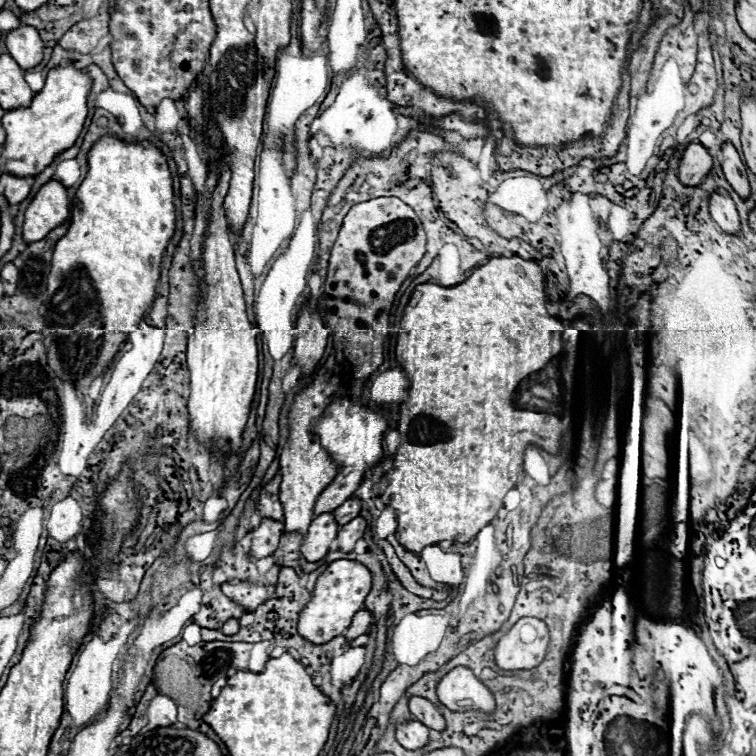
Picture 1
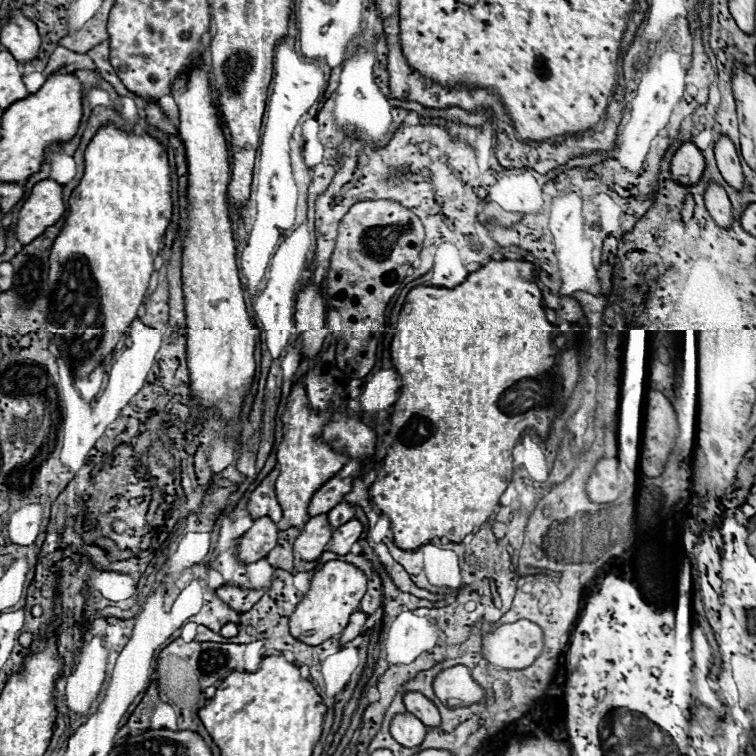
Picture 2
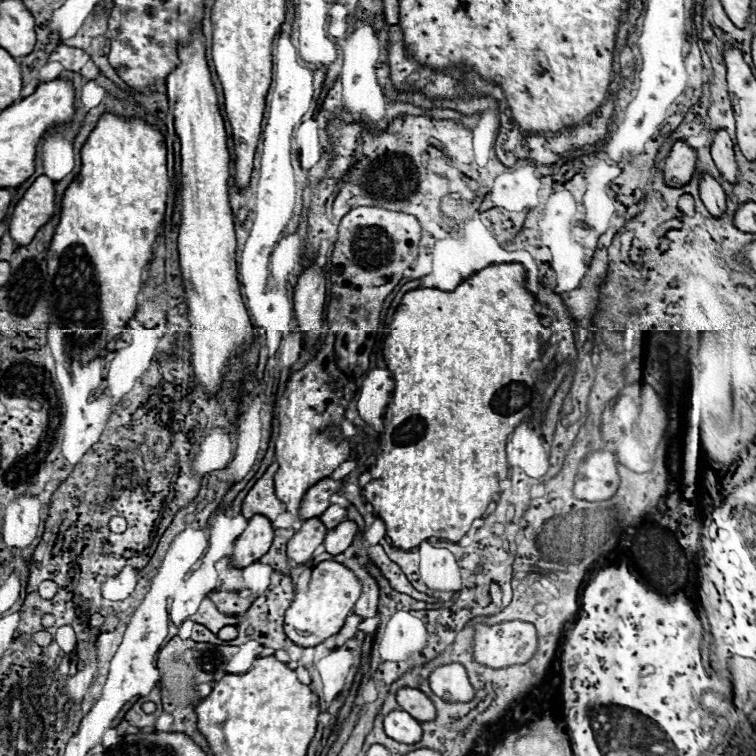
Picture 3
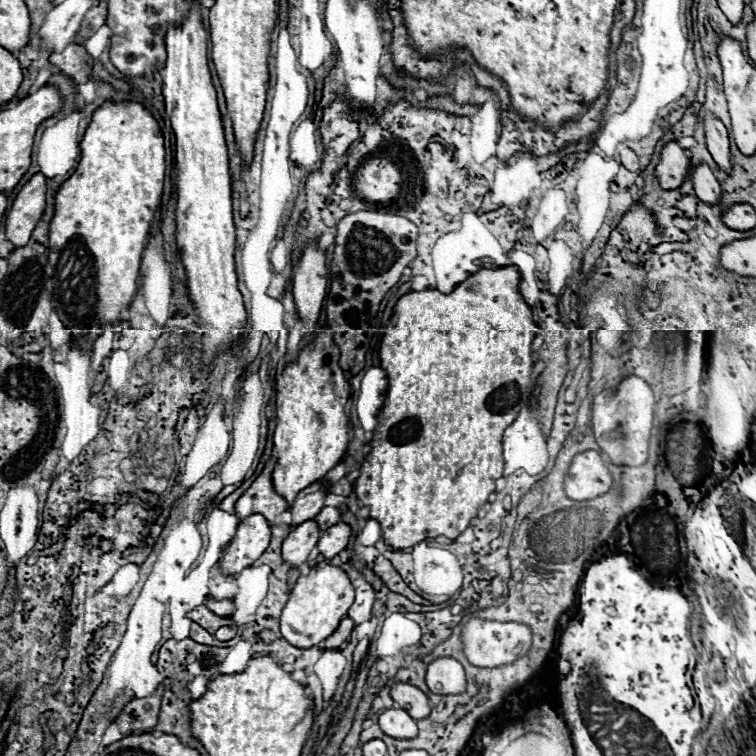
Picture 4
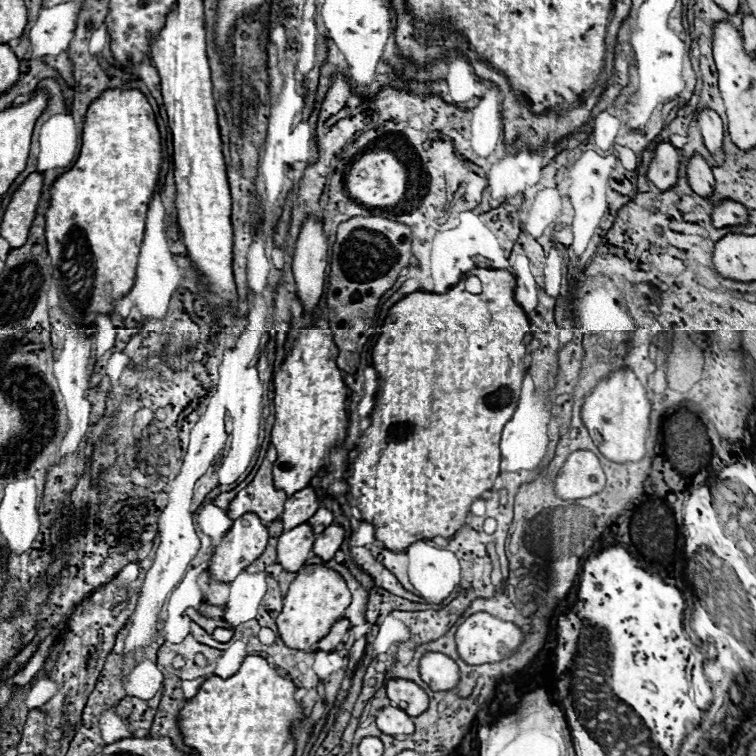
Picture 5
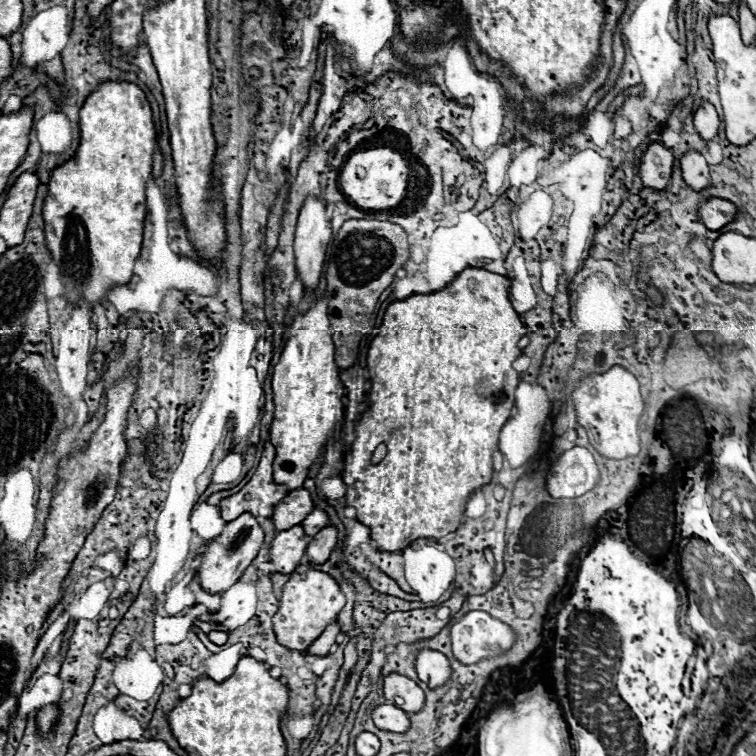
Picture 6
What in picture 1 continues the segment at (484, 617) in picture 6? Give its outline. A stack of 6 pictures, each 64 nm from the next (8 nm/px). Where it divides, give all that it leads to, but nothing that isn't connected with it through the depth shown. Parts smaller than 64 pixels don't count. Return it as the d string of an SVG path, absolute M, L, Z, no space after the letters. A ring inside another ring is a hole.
M520 618L496 644L494 662L502 670L530 670L538 666L548 650L548 630L542 620L536 618Z

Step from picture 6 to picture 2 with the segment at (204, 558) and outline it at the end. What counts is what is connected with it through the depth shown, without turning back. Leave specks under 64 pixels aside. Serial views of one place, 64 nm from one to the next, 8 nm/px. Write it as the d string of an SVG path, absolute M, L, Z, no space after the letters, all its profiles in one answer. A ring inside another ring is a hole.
M268 516L256 518L252 528L240 538L238 560L244 564L262 560L276 546L276 538L278 538L276 524Z

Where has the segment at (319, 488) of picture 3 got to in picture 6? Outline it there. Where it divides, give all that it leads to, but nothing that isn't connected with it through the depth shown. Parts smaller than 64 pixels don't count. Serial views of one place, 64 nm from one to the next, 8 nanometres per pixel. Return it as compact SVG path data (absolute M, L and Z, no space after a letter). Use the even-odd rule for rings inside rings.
M300 488L300 490L292 490L284 496L284 500L274 506L274 514L272 514L272 522L276 532L280 532L282 528L292 528L294 524L300 524L310 512L314 510L310 492Z

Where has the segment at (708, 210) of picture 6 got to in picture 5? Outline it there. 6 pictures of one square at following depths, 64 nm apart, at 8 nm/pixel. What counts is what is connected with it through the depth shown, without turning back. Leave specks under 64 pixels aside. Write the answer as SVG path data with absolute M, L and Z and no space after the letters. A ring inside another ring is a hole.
M724 200L712 206L712 214L710 214L712 226L714 228L724 228L724 226L738 226L748 222L748 212L742 204L732 202L732 200Z

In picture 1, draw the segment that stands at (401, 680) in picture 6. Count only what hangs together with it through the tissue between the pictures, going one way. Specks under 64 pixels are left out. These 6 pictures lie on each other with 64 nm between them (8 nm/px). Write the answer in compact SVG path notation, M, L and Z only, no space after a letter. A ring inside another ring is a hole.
M410 696L410 700L408 700L408 708L410 708L410 712L418 718L418 720L422 720L422 724L426 724L428 728L432 728L432 730L444 730L444 718L442 718L442 714L438 712L438 708L430 702L430 700L426 700L426 698L422 698L422 696Z

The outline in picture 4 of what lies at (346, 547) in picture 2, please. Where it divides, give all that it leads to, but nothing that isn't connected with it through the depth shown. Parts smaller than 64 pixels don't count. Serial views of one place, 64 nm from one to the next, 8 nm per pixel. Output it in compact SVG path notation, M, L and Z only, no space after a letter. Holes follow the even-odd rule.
M338 522L320 534L318 550L320 550L320 554L324 554L326 560L332 560L338 552L342 552L346 548L348 540L350 540L350 526L344 522Z

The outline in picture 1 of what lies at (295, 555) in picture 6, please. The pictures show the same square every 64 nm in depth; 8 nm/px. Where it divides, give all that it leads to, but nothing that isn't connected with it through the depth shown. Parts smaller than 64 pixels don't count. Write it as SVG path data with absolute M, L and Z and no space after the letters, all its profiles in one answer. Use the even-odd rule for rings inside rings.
M326 512L326 514L320 514L312 520L310 528L308 528L308 534L304 536L302 540L302 546L300 546L300 552L302 556L308 560L308 562L318 562L326 556L330 544L336 540L336 534L338 534L338 524L334 520L334 514L332 512Z

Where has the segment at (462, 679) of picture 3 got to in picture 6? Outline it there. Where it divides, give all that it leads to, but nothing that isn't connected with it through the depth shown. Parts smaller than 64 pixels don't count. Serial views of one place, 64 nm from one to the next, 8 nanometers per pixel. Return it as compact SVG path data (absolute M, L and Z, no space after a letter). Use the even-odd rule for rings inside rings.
M420 648L414 658L414 670L418 672L418 678L426 682L430 688L444 686L450 680L450 662L444 654L430 650L430 648Z

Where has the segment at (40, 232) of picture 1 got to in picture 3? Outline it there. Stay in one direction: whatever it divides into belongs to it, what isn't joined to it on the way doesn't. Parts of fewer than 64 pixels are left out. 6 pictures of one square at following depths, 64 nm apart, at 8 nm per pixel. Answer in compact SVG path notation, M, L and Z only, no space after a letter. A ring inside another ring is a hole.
M38 176L34 184L14 206L10 218L10 236L16 244L26 246L34 232L50 220L54 214L54 182L46 176Z

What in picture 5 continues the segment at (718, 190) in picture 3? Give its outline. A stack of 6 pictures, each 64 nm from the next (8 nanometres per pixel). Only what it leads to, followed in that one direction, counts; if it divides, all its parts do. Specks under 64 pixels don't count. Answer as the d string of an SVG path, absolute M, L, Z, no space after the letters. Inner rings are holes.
M694 154L686 164L686 178L698 196L710 196L714 190L714 176L710 166L700 154Z

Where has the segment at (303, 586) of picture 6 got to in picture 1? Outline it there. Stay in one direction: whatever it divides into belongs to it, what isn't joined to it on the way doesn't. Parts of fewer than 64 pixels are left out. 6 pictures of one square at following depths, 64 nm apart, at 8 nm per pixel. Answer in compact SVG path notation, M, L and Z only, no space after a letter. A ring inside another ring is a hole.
M334 560L318 576L312 600L302 608L296 624L296 632L312 644L326 644L332 638L348 630L352 616L364 608L364 598L372 588L372 574L366 566L354 560Z

